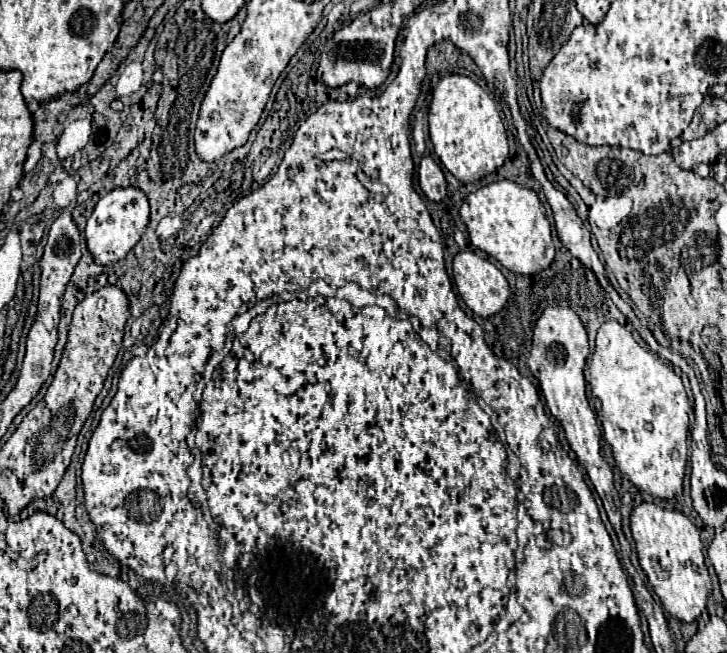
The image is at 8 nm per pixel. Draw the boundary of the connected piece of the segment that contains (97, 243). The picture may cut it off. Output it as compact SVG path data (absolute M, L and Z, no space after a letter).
M127 186L127 188L115 188L109 194L105 194L91 218L87 220L87 228L85 228L85 238L87 238L87 248L93 254L93 260L97 264L109 266L119 262L121 258L127 256L127 252L141 240L147 224L149 224L149 200L145 196L143 190L135 188L135 186Z

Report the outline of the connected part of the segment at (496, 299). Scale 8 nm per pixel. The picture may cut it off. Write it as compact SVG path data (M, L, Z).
M471 250L459 252L453 258L453 278L455 278L455 286L457 286L459 296L463 298L463 302L477 316L481 316L481 318L487 318L491 314L497 314L505 306L505 302L507 302L507 298L511 294L509 284L507 284L507 278L501 274L501 270L495 264L491 264L489 260L477 256Z

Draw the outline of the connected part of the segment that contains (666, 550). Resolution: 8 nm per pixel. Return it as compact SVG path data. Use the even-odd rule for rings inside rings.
M641 502L631 510L631 534L635 540L639 564L649 584L659 596L665 612L683 622L701 616L709 596L709 572L703 560L703 544L695 524L679 510L661 508L653 502Z

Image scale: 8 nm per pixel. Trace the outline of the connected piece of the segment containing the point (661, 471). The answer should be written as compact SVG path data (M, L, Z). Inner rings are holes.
M611 320L601 324L595 340L595 350L589 364L591 394L599 406L599 420L603 424L603 436L613 450L617 468L641 490L651 496L669 500L683 492L683 476L687 464L687 432L689 432L689 410L691 404L685 394L681 376L663 362L657 354L637 344L633 334L619 322Z

